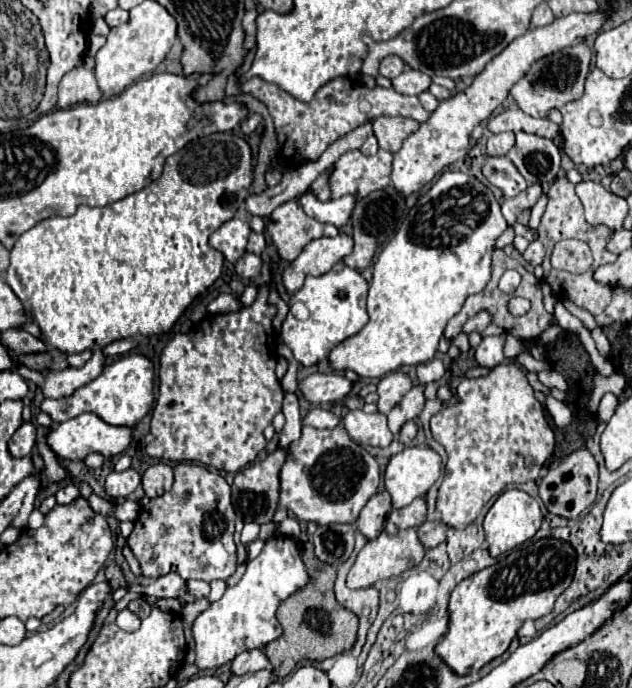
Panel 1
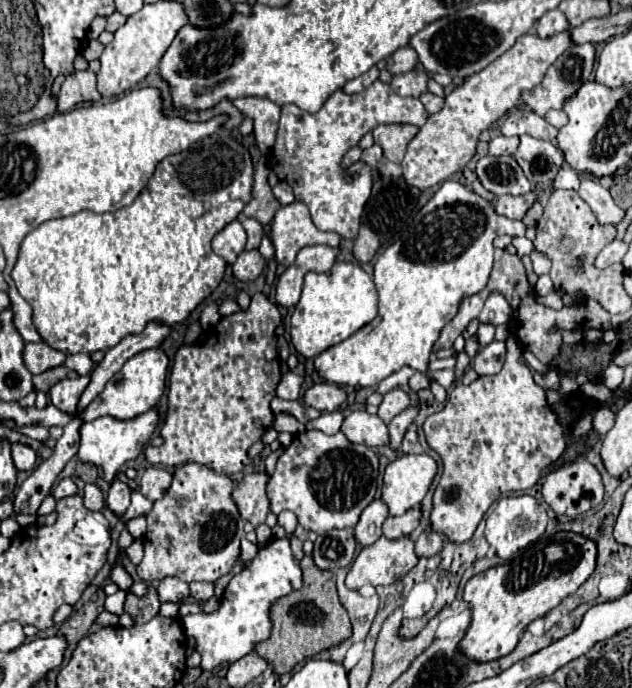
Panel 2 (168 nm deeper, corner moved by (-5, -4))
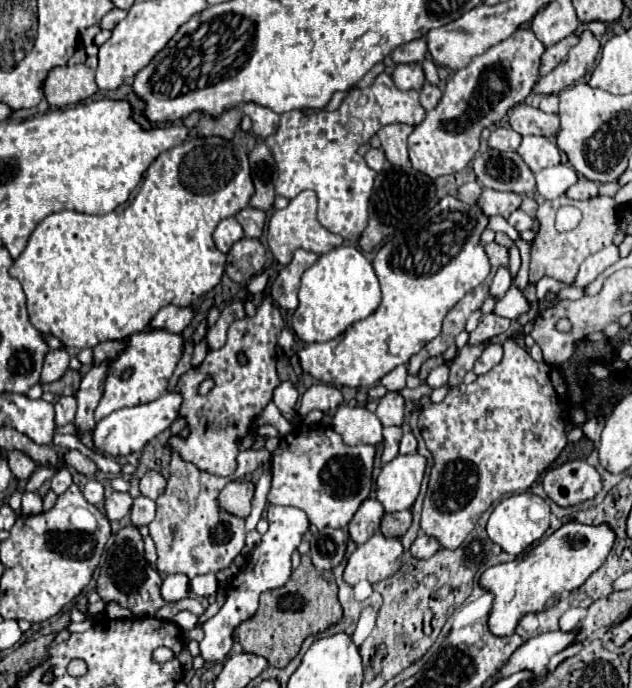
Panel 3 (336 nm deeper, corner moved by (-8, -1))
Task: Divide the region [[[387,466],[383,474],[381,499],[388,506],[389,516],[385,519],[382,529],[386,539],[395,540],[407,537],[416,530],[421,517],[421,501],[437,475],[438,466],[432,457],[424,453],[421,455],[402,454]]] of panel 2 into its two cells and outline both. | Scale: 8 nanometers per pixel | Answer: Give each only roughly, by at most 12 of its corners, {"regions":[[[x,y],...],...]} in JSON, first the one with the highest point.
{"regions":[[[424,453],[402,454],[383,474],[389,516],[420,507],[437,475]],[[419,506],[403,515],[388,516],[383,525],[386,539],[401,539],[416,530]]]}

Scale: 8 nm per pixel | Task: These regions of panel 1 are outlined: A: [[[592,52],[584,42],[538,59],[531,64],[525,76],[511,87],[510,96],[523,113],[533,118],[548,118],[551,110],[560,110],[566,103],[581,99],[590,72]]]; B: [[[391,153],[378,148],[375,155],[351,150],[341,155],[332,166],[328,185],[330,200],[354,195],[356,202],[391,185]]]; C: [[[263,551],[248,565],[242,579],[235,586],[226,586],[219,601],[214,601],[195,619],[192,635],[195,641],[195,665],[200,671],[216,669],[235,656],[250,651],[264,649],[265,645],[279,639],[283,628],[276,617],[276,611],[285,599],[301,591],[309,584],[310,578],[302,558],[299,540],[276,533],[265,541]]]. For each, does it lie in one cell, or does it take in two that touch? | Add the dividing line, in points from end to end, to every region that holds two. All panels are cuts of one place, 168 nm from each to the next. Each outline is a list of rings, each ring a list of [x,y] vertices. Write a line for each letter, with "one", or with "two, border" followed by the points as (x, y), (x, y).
A: one
B: one
C: one

